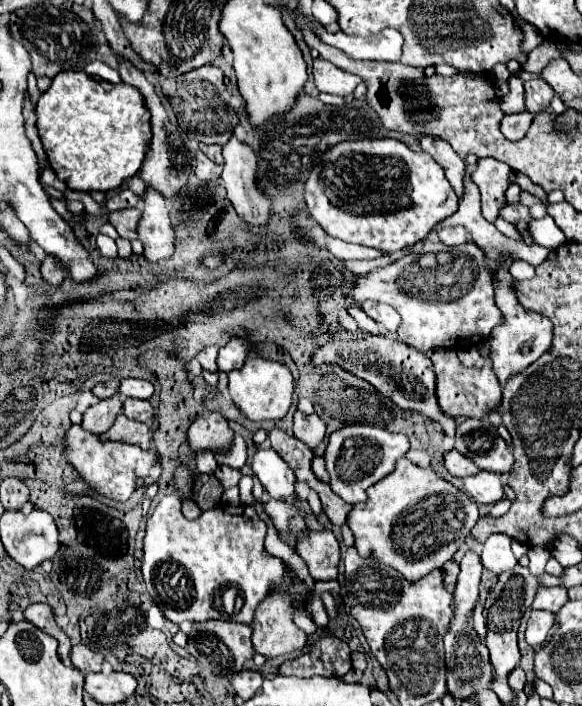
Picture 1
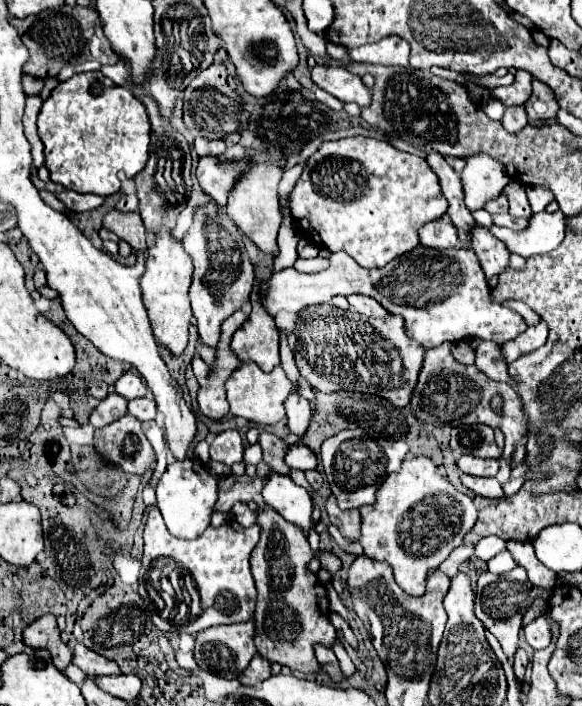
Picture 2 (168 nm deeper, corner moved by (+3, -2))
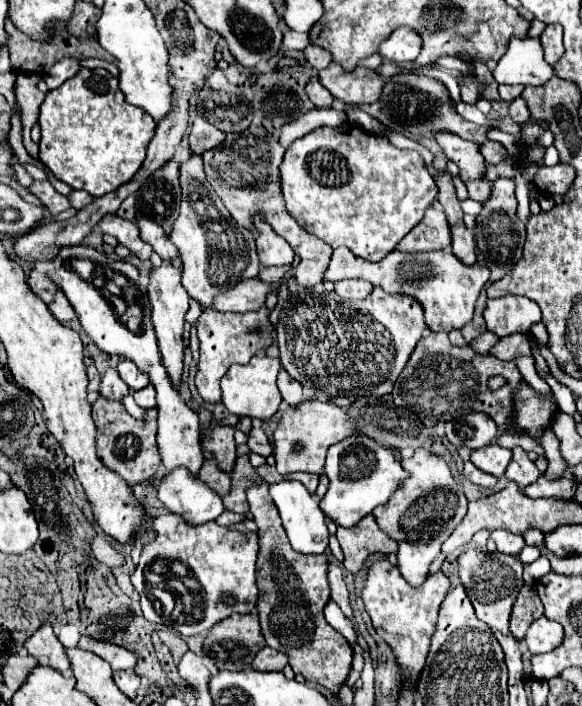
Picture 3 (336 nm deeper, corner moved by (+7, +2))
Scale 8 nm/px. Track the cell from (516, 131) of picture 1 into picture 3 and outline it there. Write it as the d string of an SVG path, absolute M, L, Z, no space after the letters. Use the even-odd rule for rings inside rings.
M517 97L515 101L511 101L509 115L511 115L513 121L517 121L519 125L529 123L529 119L531 119L531 113L529 113L529 109L527 109L527 103L525 103L521 97Z

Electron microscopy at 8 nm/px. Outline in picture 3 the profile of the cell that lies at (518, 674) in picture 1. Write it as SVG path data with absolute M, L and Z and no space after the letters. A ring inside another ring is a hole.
M525 583L523 589L519 591L515 603L513 603L513 613L511 613L511 631L513 631L513 635L517 639L523 639L529 625L541 615L543 615L541 599L535 593L535 589Z

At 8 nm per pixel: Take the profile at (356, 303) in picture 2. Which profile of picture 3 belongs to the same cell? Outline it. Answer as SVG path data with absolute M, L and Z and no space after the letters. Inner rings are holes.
M341 279L335 283L335 293L349 301L349 299L365 299L371 293L373 285L365 283L363 279Z

